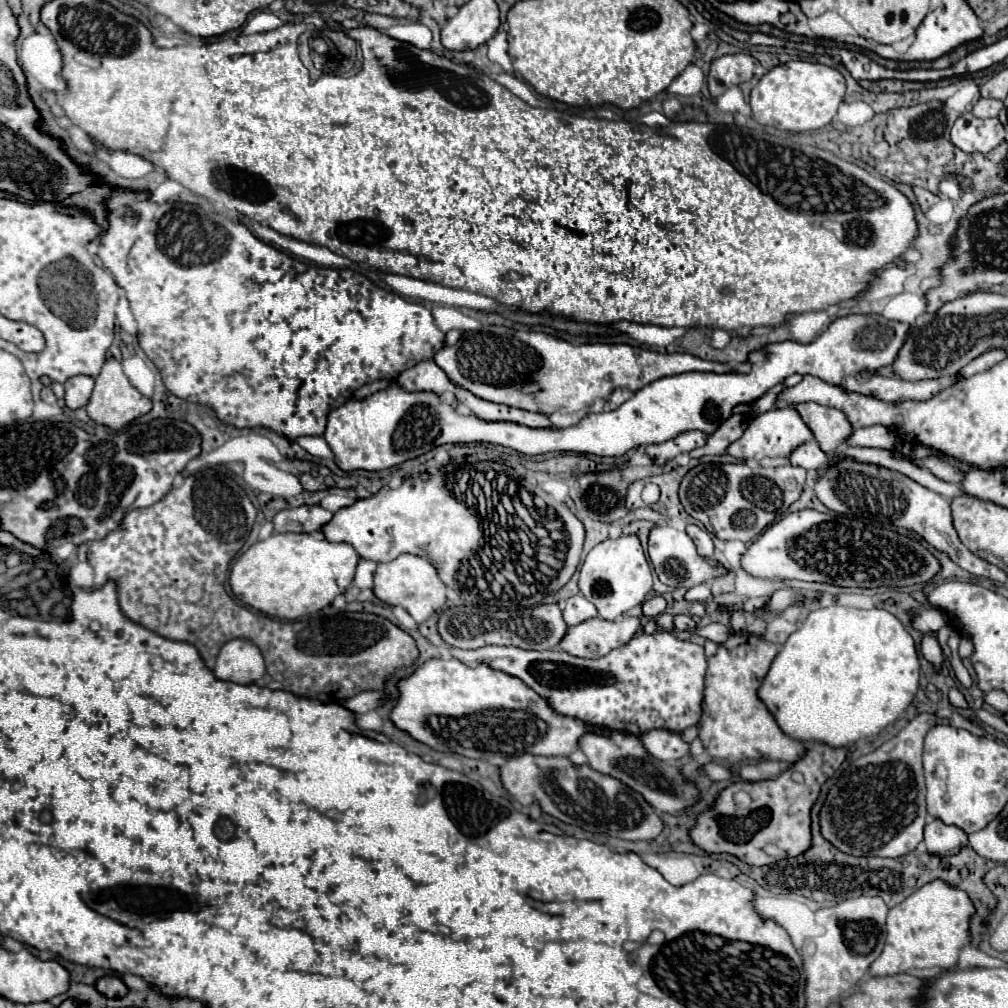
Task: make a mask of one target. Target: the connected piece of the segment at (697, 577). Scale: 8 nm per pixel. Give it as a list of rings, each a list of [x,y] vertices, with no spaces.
[[[656,525],[652,531],[650,531],[650,537],[648,537],[648,555],[650,555],[650,561],[656,569],[656,575],[662,583],[670,585],[670,587],[694,587],[694,585],[700,585],[712,577],[718,577],[724,573],[722,567],[718,565],[712,565],[710,561],[702,559],[698,553],[696,553],[696,547],[694,547],[694,541],[686,535],[686,531],[678,531],[670,525]]]

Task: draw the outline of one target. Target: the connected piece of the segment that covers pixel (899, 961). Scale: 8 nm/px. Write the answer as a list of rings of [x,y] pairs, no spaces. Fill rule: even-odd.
[[[940,879],[920,887],[920,891],[914,891],[908,899],[904,899],[904,903],[888,911],[886,947],[876,963],[872,963],[870,975],[896,975],[912,967],[956,967],[958,951],[970,941],[968,921],[972,913],[972,901],[964,895],[964,891],[948,887]]]

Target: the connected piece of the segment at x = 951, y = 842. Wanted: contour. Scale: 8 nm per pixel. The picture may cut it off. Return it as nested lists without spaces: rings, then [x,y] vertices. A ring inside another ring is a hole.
[[[934,819],[924,827],[924,843],[928,847],[928,853],[948,857],[960,853],[968,845],[968,837],[960,827],[944,825]]]

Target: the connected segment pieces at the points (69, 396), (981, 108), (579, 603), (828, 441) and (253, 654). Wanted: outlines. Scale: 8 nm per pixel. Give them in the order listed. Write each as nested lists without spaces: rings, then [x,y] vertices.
[[[76,375],[76,377],[68,379],[68,383],[64,383],[64,387],[66,387],[66,395],[64,395],[66,407],[82,409],[90,401],[90,395],[94,389],[94,379],[86,377],[86,375]]]
[[[980,99],[974,107],[972,107],[972,115],[978,119],[988,119],[988,117],[998,117],[998,113],[1002,111],[1002,101],[996,99]]]
[[[574,595],[574,597],[570,597],[566,603],[564,603],[564,621],[566,621],[566,625],[578,625],[578,623],[582,623],[582,621],[586,621],[586,619],[592,619],[592,617],[598,617],[598,611],[596,611],[596,607],[588,601],[588,599],[584,599],[582,595]]]
[[[798,403],[796,411],[812,429],[816,441],[826,453],[832,453],[852,433],[852,425],[844,417],[844,413],[834,407],[824,407],[818,403]]]
[[[232,639],[220,649],[212,673],[220,681],[252,685],[264,675],[264,659],[260,649],[246,639]]]

